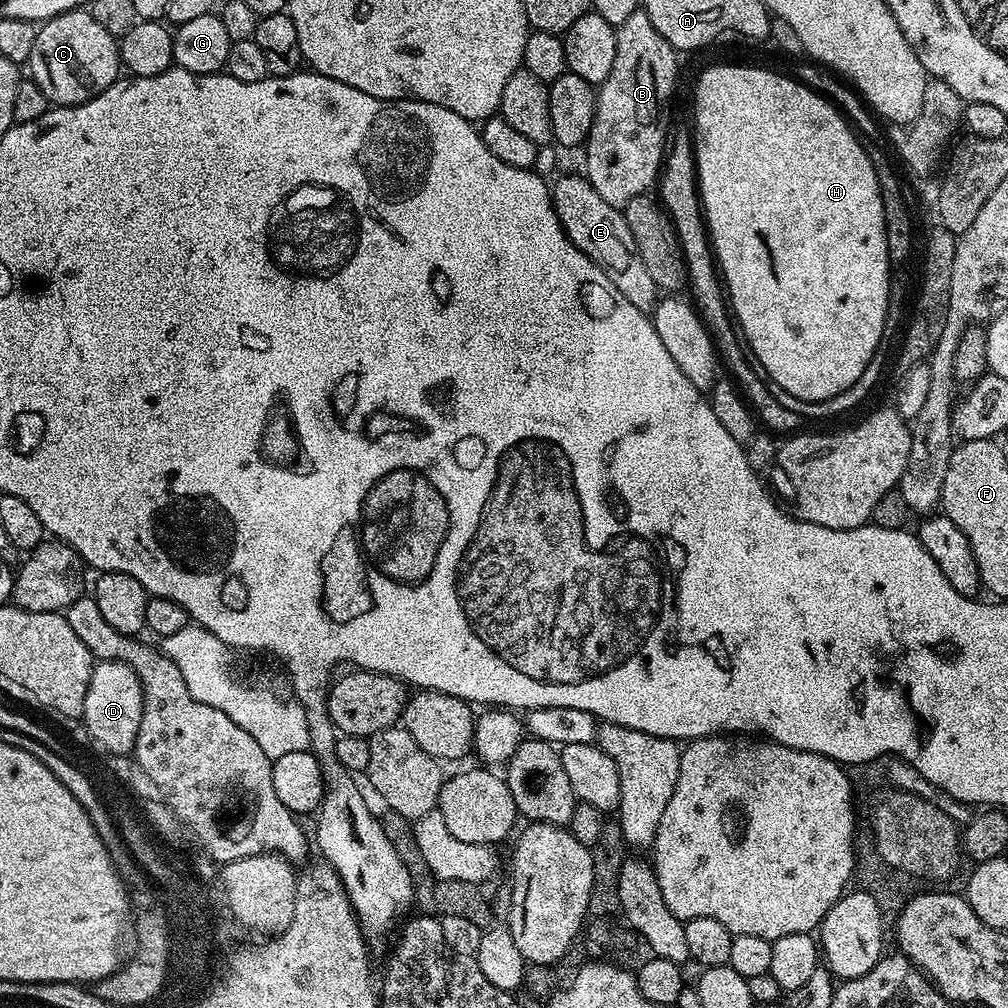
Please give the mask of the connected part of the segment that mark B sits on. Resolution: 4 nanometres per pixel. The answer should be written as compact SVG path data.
M637 10L634 14L630 14L630 18L626 18L626 22L622 22L616 28L616 49L614 50L614 70L610 70L610 74L606 78L606 82L599 85L596 93L596 113L594 114L594 122L590 126L590 134L586 141L586 149L588 153L584 156L584 164L588 167L586 171L586 179L594 186L594 190L598 190L598 194L602 194L602 198L606 198L606 202L617 206L623 206L632 201L635 196L643 196L649 191L648 188L657 183L658 177L662 171L662 161L666 156L666 141L670 136L670 128L668 132L668 103L672 100L672 91L676 88L676 56L677 49L670 46L670 42L666 42L666 38L662 38L662 34L658 34L658 30L654 30L654 22L650 22L648 15L643 10Z

